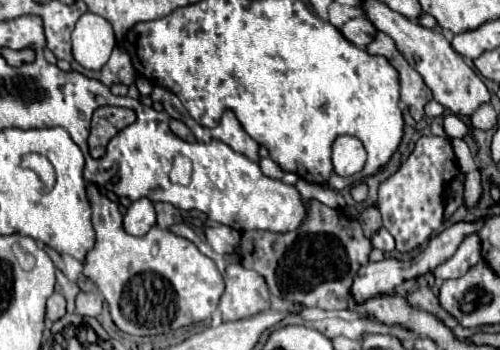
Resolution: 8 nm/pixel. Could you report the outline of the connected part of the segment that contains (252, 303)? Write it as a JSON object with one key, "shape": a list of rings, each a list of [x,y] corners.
{"shape":[[[229,264],[225,272],[225,284],[227,286],[219,302],[225,322],[255,316],[271,306],[271,294],[265,278],[261,278],[261,274],[255,270],[247,270],[241,264]]]}

